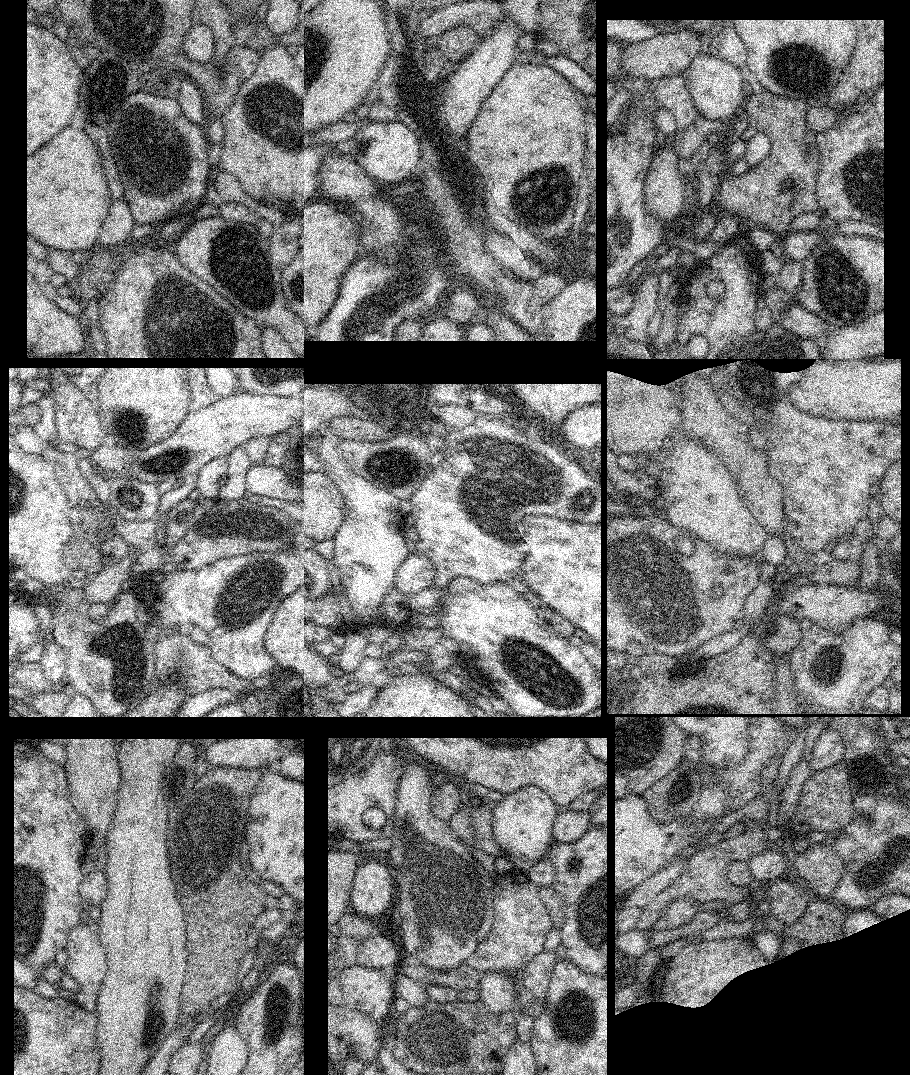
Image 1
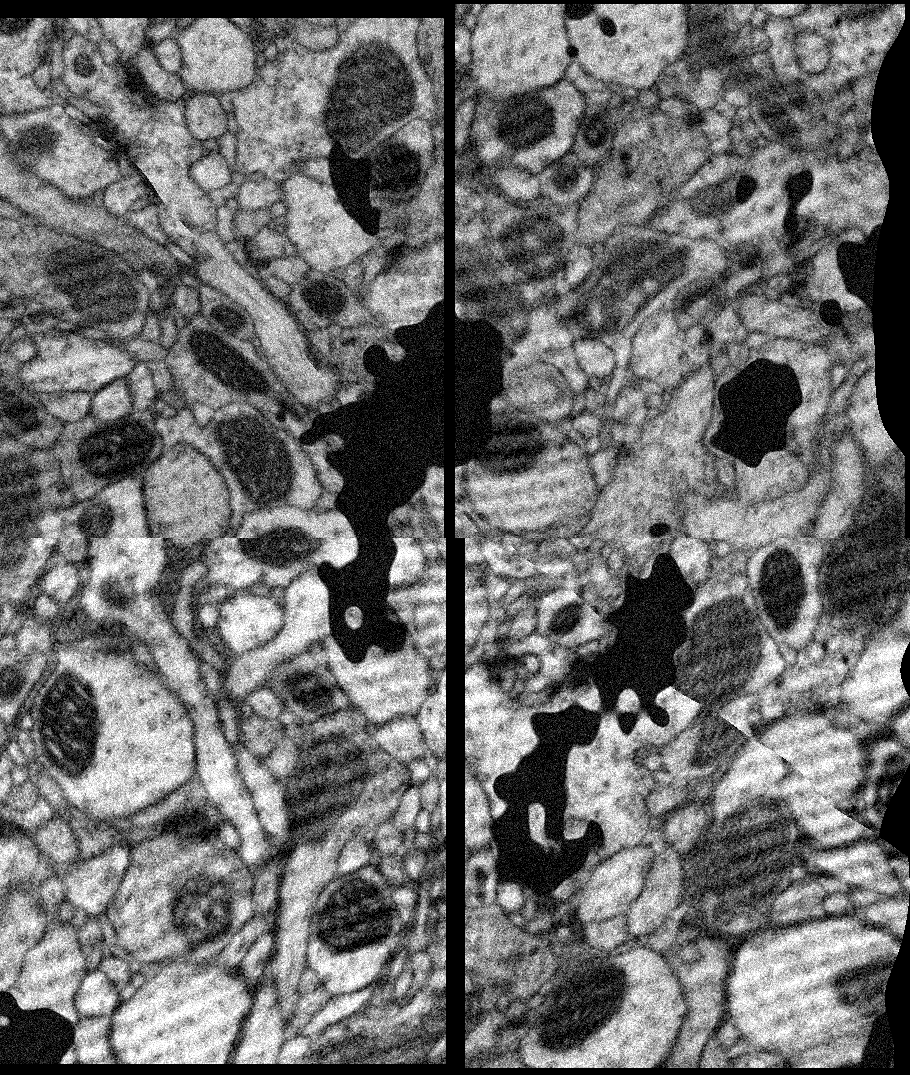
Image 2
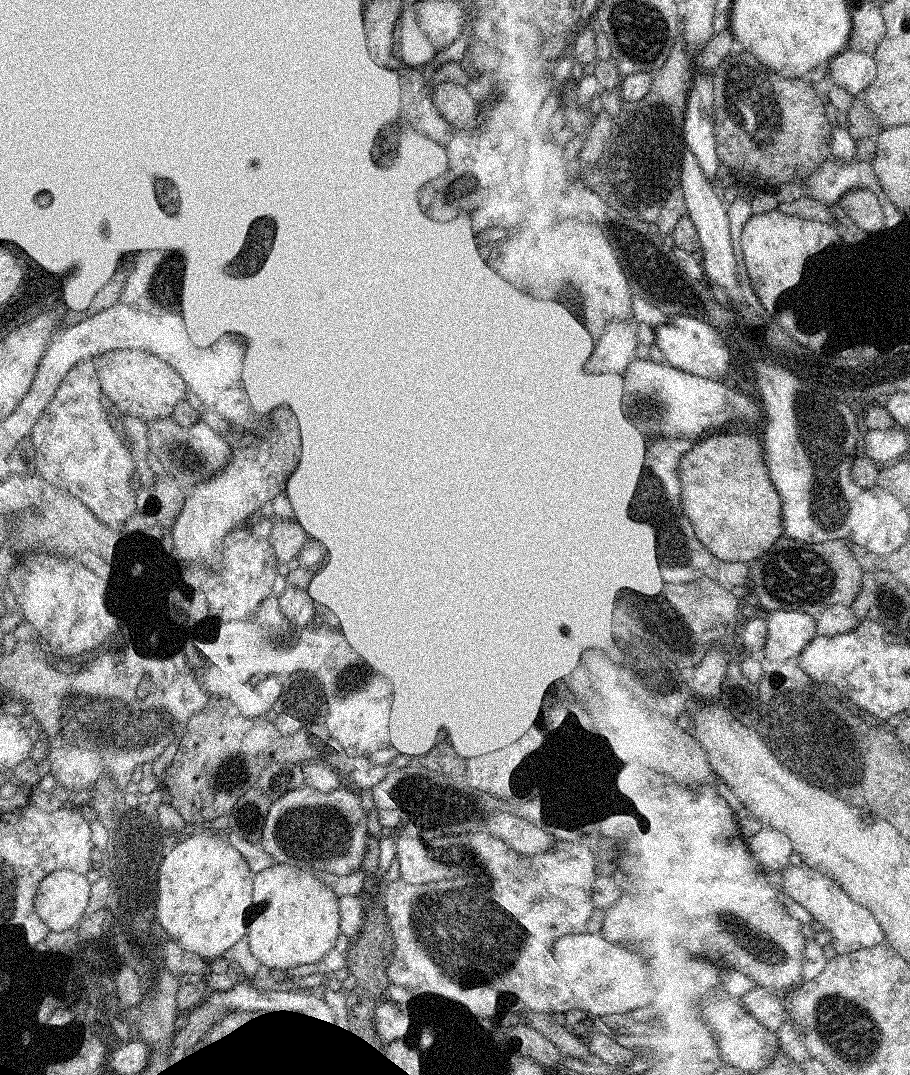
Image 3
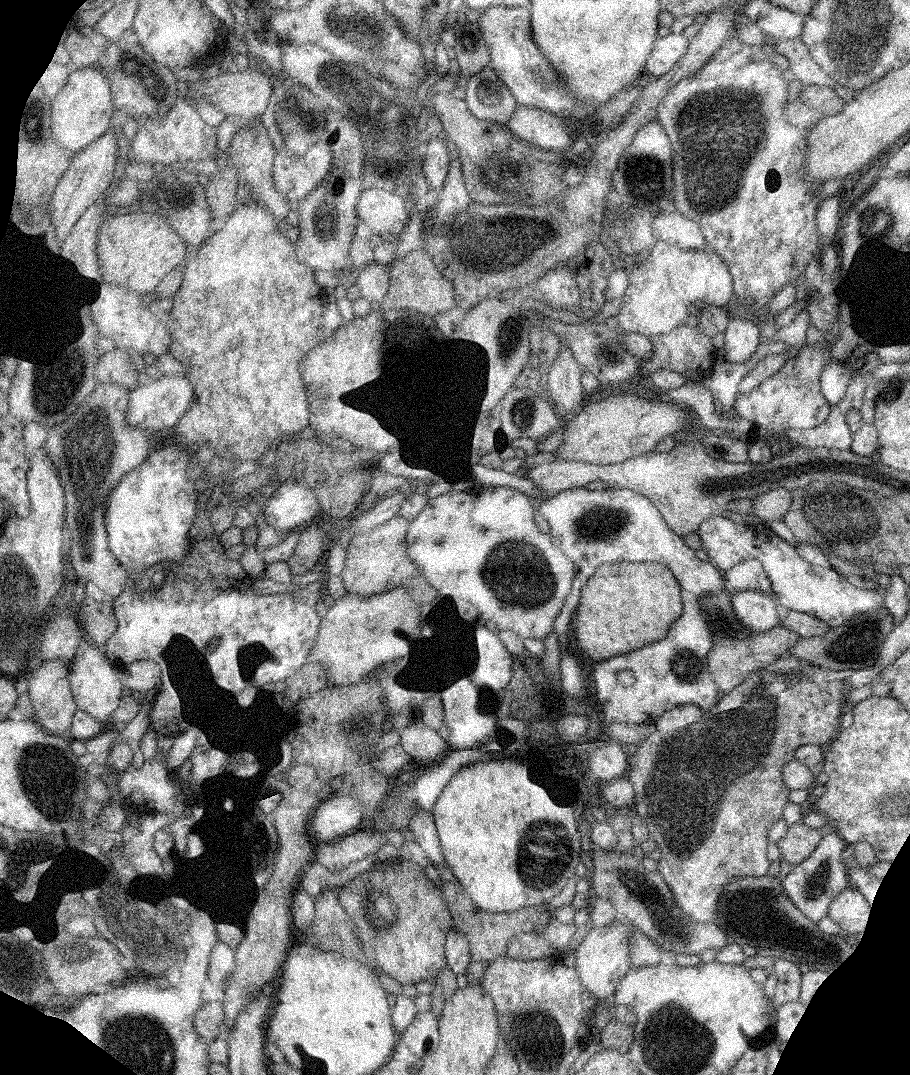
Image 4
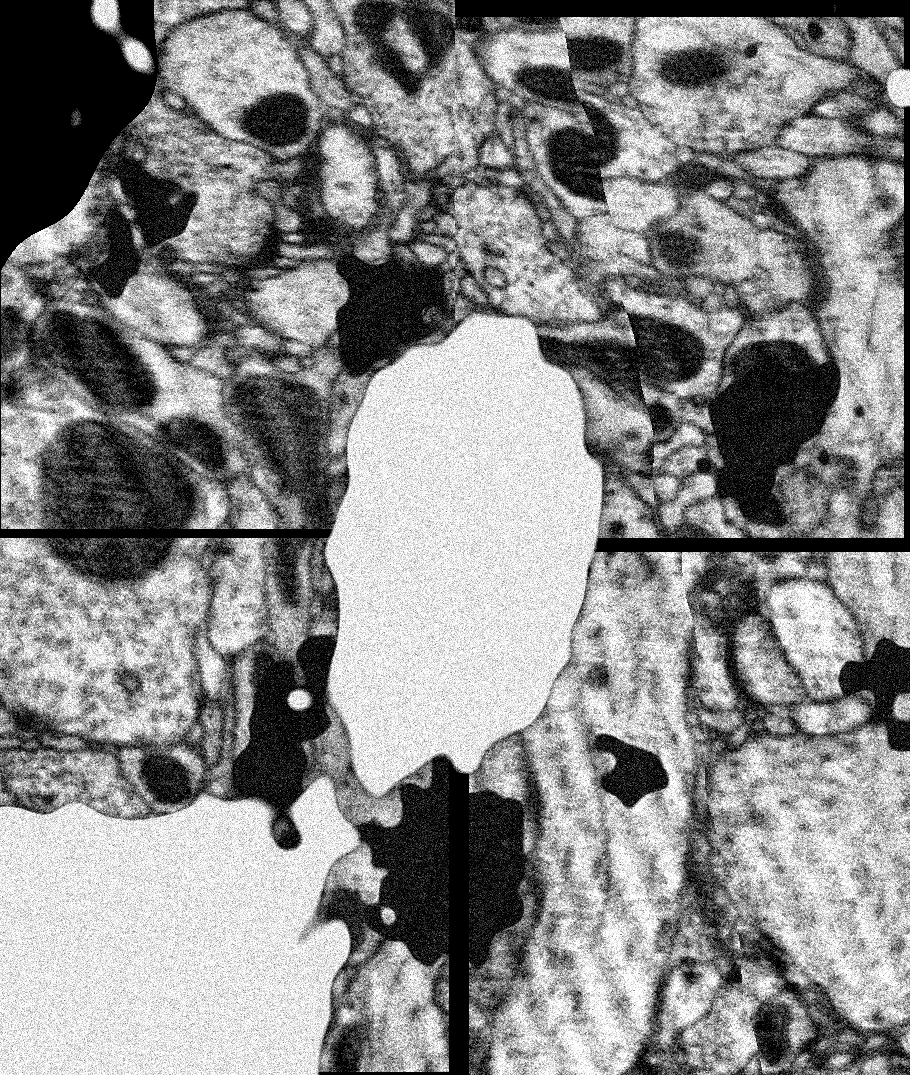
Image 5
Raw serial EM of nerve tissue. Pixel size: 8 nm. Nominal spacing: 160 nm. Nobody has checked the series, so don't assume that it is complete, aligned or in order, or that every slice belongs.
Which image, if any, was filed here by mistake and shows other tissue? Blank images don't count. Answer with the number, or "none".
5

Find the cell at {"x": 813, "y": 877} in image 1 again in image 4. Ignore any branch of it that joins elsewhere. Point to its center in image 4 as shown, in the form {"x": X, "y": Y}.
{"x": 802, "y": 838}

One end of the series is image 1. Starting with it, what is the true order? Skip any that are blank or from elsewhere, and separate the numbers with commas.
1, 3, 2, 4

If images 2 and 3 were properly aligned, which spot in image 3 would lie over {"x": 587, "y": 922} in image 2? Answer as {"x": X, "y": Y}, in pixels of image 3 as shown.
{"x": 443, "y": 5}

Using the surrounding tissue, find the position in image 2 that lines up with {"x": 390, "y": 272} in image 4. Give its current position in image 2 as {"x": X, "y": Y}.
{"x": 579, "y": 400}

